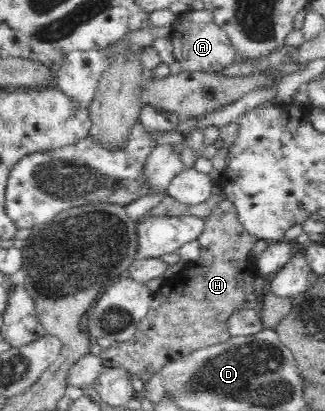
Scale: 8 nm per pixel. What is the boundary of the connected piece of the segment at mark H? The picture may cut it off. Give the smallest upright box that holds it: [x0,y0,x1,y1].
[100,196,259,382]

